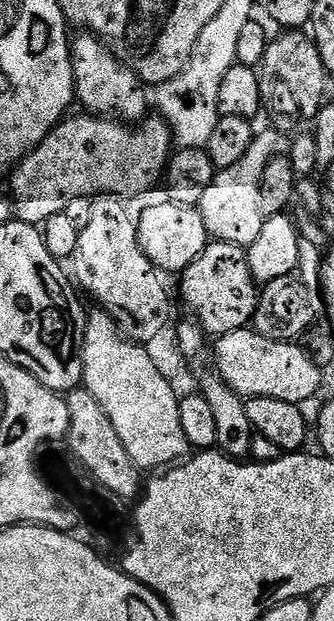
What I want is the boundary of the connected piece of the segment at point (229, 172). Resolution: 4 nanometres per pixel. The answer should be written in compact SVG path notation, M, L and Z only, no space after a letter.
M275 128L256 131L249 150L241 157L241 162L233 162L233 166L216 171L209 190L198 202L201 218L205 218L208 237L212 241L220 240L236 244L242 248L250 248L257 238L261 238L261 226L265 213L261 206L261 174L265 174L265 166L269 166L272 156L286 156L291 150L291 140L283 132Z

